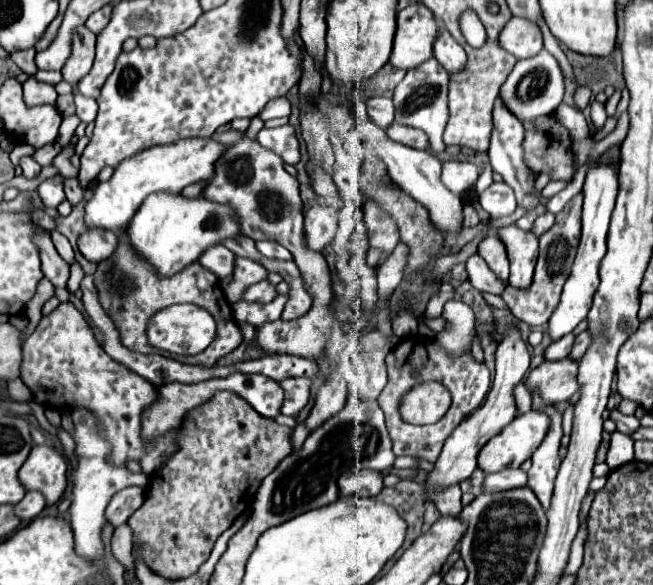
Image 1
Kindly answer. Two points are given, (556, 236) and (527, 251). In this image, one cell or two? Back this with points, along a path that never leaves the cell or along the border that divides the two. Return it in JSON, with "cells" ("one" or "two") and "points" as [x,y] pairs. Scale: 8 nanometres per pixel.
{"cells":"two","points":[[507,283],[519,289],[528,289],[528,286],[531,285],[534,277],[535,265],[538,259],[539,238]]}

